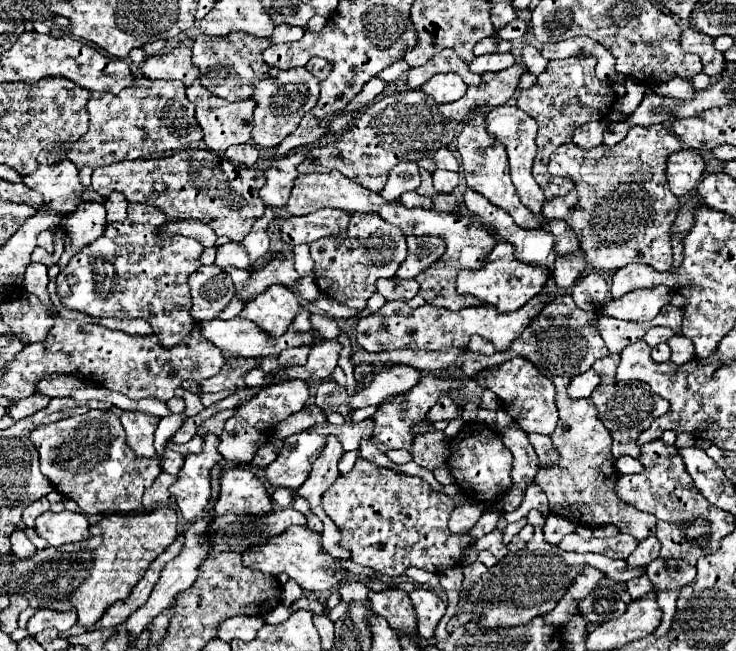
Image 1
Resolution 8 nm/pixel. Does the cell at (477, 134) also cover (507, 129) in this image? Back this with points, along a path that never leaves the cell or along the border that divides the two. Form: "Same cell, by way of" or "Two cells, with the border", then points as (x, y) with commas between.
Two cells, with the border (488, 110), (486, 118), (487, 131), (505, 145), (513, 185), (517, 190), (521, 203), (527, 207)

